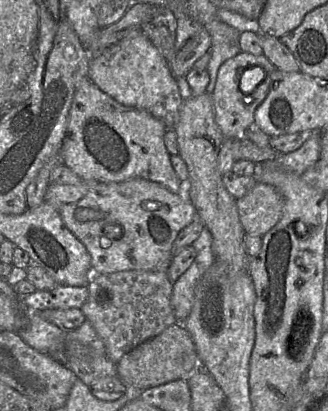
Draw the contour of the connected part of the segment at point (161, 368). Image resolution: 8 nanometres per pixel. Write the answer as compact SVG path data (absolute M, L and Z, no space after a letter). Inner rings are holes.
M176 323L123 355L116 369L123 382L135 389L145 390L170 381L187 379L198 366L199 358L190 333L183 324Z

